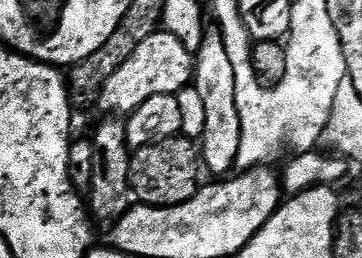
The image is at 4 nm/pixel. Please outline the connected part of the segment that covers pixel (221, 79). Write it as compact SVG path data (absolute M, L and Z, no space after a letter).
M216 25L205 30L202 45L194 53L194 86L206 109L206 129L202 136L203 162L207 170L209 167L216 174L213 176L227 176L227 171L236 167L238 145L242 141L242 117L238 117L233 62L226 53L222 33Z

